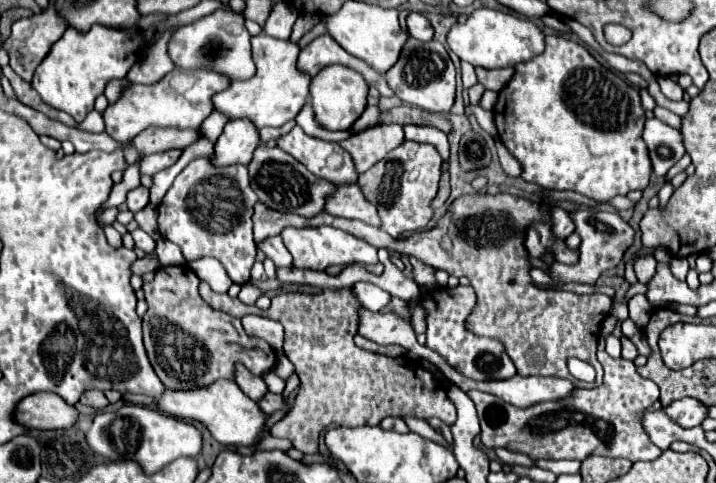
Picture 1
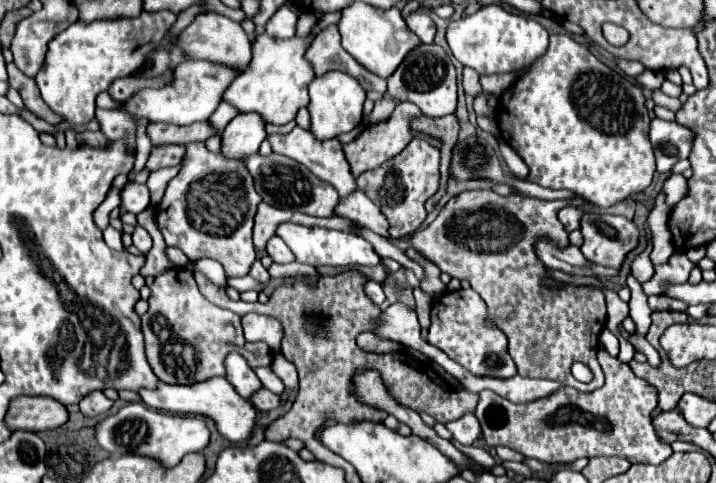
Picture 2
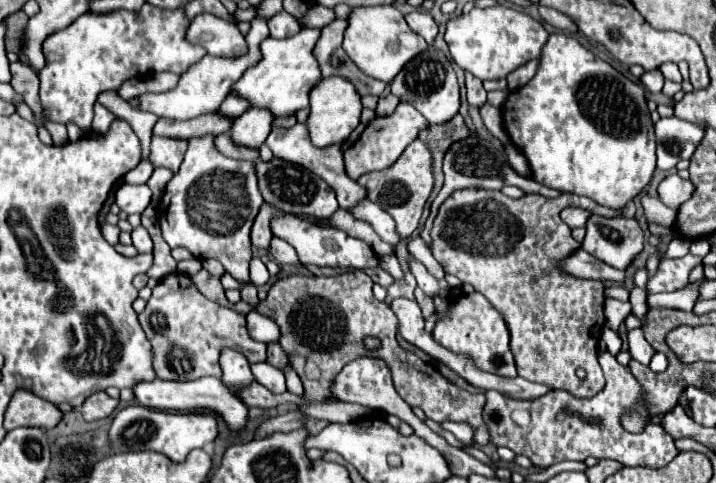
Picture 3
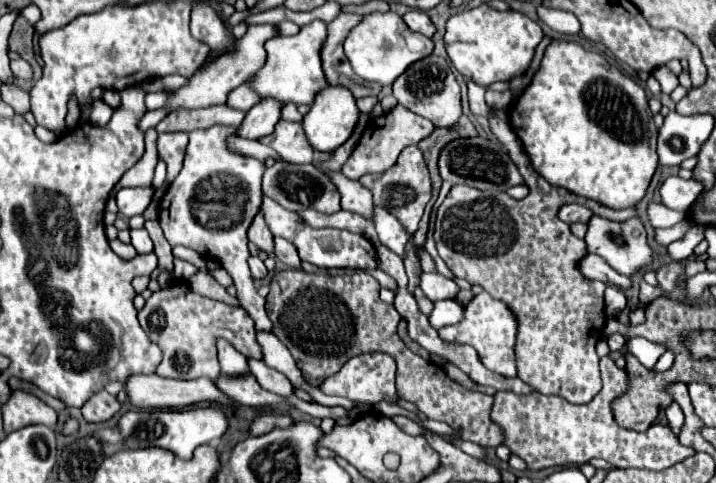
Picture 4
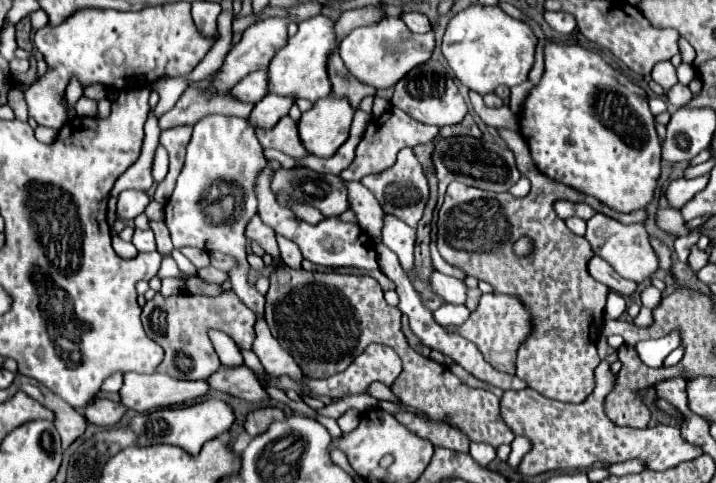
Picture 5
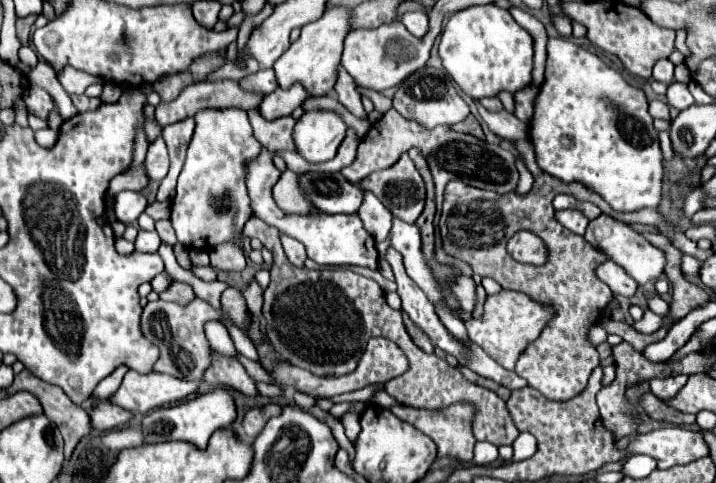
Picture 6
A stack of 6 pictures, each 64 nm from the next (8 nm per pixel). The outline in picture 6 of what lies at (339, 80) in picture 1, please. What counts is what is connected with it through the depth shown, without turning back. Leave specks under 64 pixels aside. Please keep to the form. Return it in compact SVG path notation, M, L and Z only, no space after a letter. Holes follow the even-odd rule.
M310 110L294 126L294 142L298 154L310 162L326 162L336 156L338 146L346 138L346 122L334 110Z

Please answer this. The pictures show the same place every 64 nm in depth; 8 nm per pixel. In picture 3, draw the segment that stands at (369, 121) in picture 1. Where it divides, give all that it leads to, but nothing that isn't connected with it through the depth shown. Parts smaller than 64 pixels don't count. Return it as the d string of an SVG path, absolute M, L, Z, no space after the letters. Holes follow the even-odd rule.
M392 94L382 96L382 98L378 100L378 106L376 106L376 116L388 116L388 114L392 114L392 112L396 110L398 102L400 102L400 100L396 100Z

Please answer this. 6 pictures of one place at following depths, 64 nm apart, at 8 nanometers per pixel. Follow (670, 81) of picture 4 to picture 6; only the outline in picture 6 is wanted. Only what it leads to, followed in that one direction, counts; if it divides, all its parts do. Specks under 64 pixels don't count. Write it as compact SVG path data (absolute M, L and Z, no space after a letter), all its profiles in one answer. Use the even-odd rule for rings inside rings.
M658 60L658 62L654 64L654 74L652 74L652 78L670 86L670 84L674 82L674 64L672 64L670 60Z

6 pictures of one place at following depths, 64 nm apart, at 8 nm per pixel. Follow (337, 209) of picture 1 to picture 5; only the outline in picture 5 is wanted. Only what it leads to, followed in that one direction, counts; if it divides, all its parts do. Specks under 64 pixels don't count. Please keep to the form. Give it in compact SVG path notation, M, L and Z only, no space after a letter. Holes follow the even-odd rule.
M384 214L384 228L382 228L382 244L386 244L398 258L406 272L414 266L414 240L416 230L406 226L392 214Z

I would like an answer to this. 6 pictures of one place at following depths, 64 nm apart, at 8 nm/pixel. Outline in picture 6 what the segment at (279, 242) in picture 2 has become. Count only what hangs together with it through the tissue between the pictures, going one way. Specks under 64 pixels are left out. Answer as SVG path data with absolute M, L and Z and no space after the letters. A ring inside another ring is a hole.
M282 234L280 240L282 240L282 248L284 248L284 254L286 254L286 258L290 260L290 264L294 264L294 266L304 266L304 260L306 260L306 250L304 250L304 246L302 246L298 240L294 240L294 238L286 236L286 234Z

